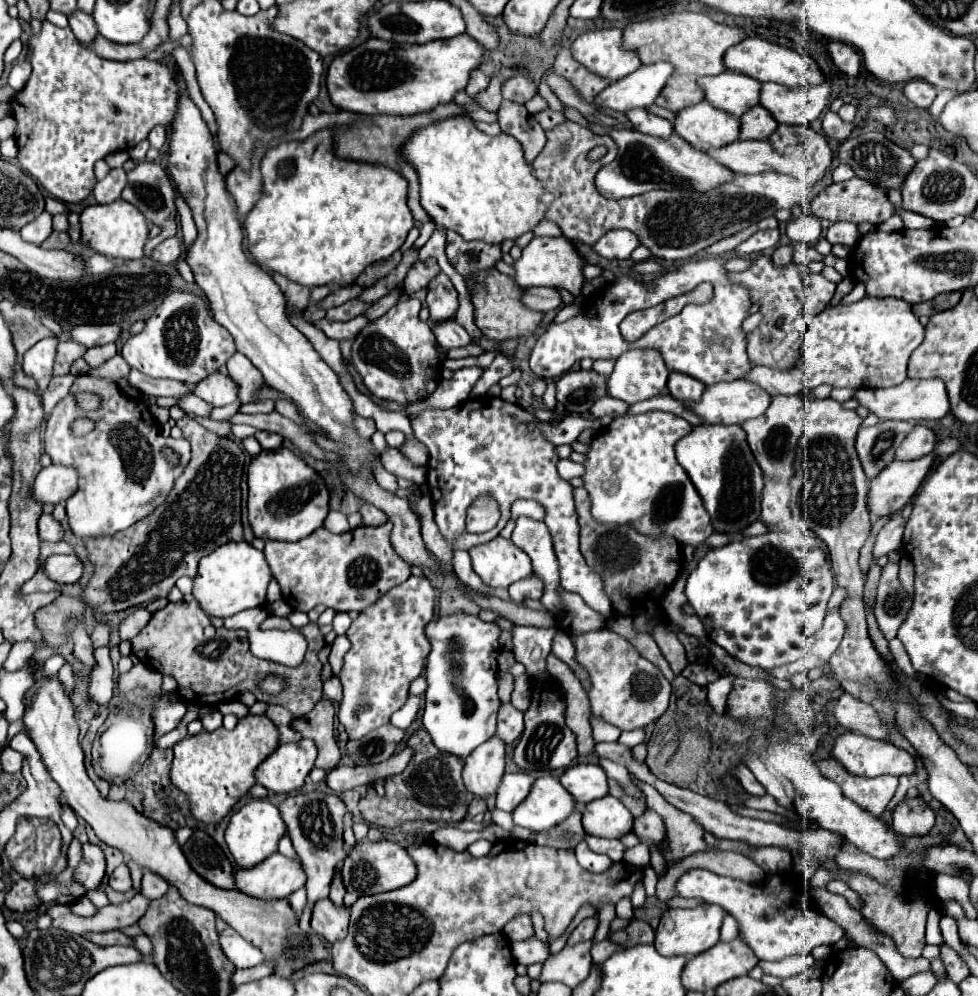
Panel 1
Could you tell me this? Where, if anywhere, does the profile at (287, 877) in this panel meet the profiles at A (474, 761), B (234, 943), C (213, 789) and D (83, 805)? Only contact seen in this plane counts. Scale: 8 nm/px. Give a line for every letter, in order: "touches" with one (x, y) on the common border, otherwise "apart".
A: apart
B: apart
C: apart
D: touches (257, 896)

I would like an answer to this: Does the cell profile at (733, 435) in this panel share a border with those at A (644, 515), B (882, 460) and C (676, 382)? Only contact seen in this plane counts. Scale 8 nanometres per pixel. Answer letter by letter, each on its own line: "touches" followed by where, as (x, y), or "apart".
A: touches (692, 481)
B: apart
C: apart

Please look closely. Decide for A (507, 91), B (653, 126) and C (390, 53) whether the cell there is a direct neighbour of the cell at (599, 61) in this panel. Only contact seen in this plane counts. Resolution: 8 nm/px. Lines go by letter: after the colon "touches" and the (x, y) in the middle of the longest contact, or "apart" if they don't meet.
A: apart
B: apart
C: apart

